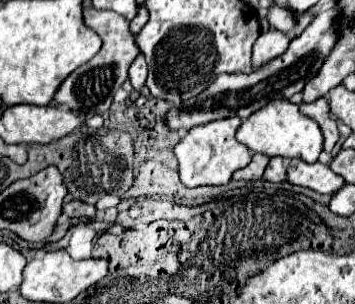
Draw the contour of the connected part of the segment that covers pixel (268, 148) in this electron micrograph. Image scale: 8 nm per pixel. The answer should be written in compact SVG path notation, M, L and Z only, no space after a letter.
M274 99L260 111L254 111L236 131L236 139L244 143L254 153L264 153L268 157L286 157L286 159L302 159L306 163L314 163L322 151L322 135L320 127L314 119L300 115L298 105L290 103L288 99Z

